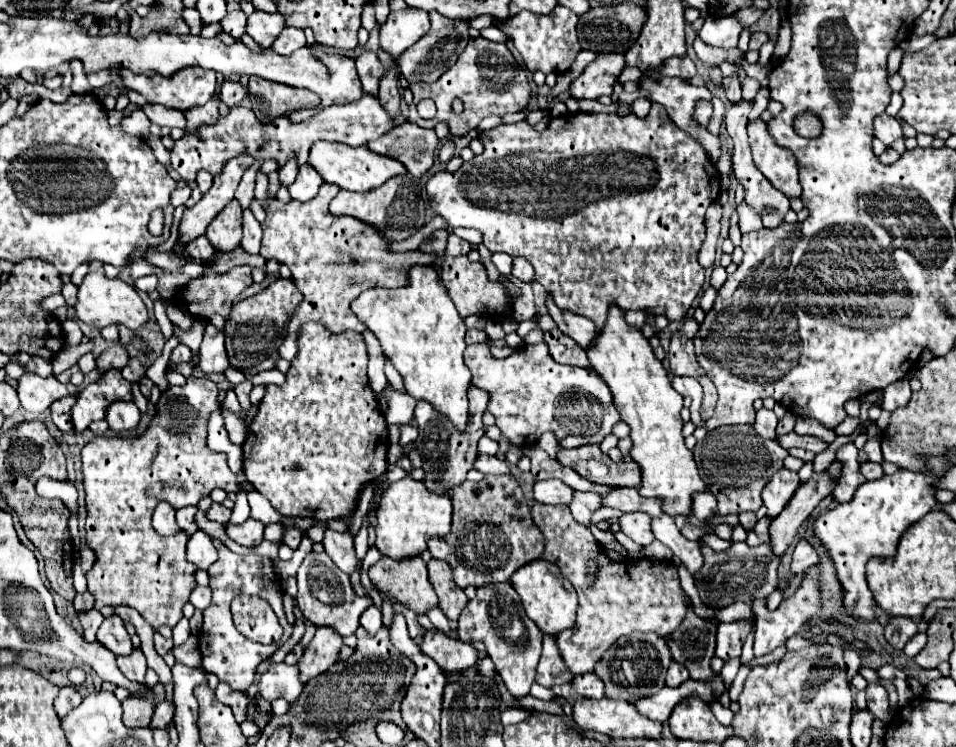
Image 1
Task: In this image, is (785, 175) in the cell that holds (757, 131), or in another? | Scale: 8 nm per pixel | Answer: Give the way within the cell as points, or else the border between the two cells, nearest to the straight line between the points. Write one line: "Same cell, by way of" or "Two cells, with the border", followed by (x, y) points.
Same cell, by way of (769, 157)

